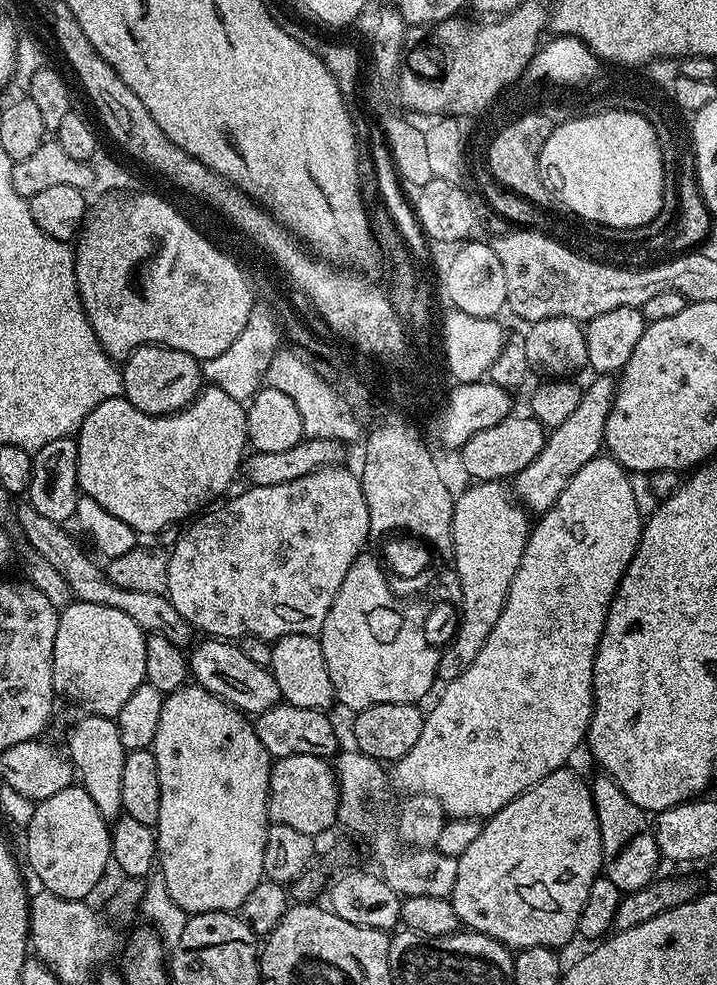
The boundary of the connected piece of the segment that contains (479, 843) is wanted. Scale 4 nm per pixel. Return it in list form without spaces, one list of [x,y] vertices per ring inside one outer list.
[[[565,766],[487,817],[478,838],[458,858],[458,879],[450,899],[465,929],[494,938],[509,950],[534,946],[560,950],[577,935],[582,906],[601,872],[602,838],[589,781]]]

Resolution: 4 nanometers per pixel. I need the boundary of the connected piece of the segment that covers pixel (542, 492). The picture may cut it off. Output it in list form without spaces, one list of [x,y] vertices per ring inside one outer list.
[[[600,374],[595,377],[589,388],[585,387],[580,393],[578,407],[570,413],[570,418],[562,422],[562,426],[551,429],[547,433],[542,450],[526,470],[514,477],[514,495],[529,513],[543,514],[549,512],[558,502],[562,490],[570,486],[570,478],[586,466],[586,462],[596,459],[605,447],[604,431],[606,418],[612,409],[612,397],[616,394],[616,384],[613,377]]]

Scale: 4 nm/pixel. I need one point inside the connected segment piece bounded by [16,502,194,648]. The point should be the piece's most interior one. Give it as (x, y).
(154, 613)

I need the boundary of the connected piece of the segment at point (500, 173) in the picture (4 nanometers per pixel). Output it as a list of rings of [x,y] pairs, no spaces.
[[[528,110],[517,115],[493,137],[492,143],[486,147],[486,167],[503,188],[508,188],[540,206],[545,203],[543,200],[546,197],[546,185],[540,170],[540,151],[546,138],[550,138],[554,120],[536,111],[540,110]]]

